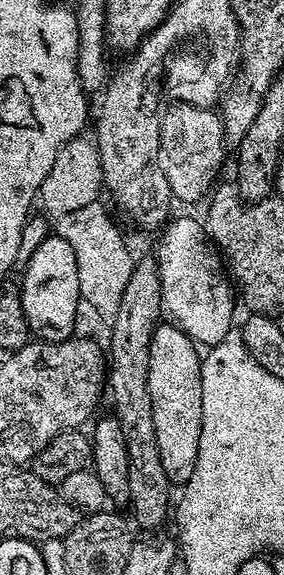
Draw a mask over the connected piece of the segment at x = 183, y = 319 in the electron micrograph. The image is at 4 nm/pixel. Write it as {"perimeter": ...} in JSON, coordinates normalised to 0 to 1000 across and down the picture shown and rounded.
{"perimeter":[[[641,376],[630,383],[609,383],[602,381],[567,398],[570,419],[556,424],[556,438],[570,443],[570,459],[563,452],[570,527],[595,555],[627,569],[644,570],[687,598],[750,602],[775,597],[817,576],[820,563],[810,562],[824,557],[831,508],[817,499],[813,482],[789,464],[785,447],[775,443],[754,419],[739,416],[715,384],[708,381],[680,383],[669,376]]]}

